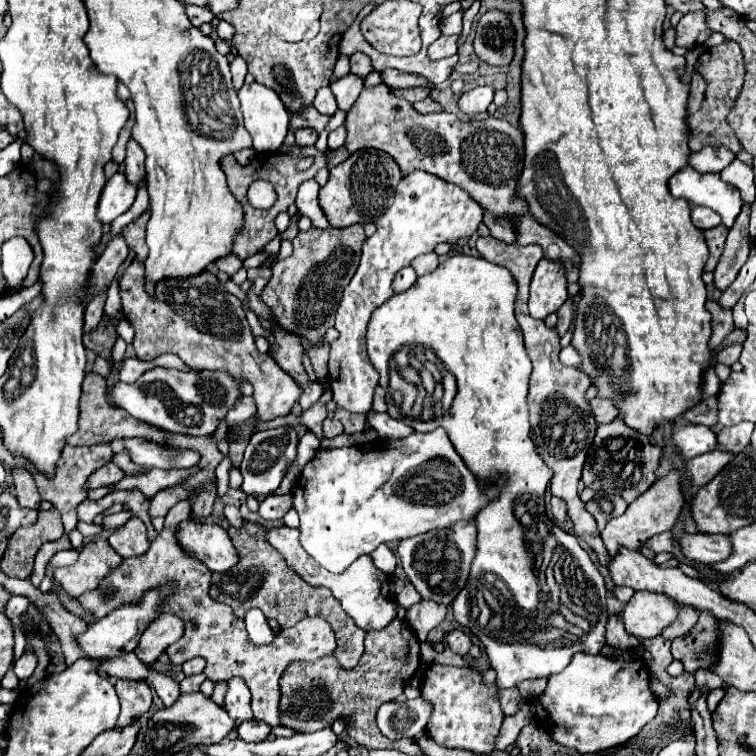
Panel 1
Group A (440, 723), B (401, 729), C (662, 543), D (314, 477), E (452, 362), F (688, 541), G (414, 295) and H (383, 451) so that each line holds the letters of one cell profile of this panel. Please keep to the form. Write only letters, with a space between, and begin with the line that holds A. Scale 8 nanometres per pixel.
A
B
C
D H
E G
F

